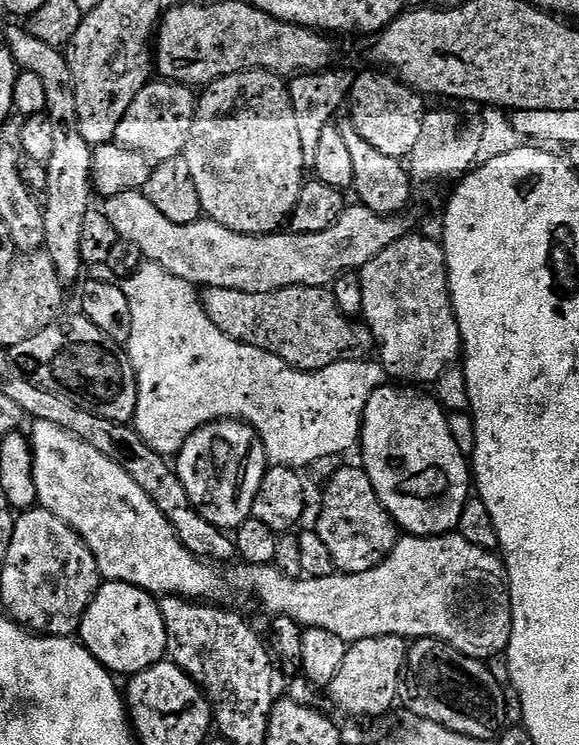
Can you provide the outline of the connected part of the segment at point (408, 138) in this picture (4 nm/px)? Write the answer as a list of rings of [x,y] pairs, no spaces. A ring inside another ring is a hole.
[[[383,71],[364,72],[352,82],[350,106],[352,123],[358,134],[382,154],[400,160],[408,158],[421,137],[423,118],[426,113],[425,97],[408,87],[403,80]],[[384,75],[384,76],[383,76]],[[393,76],[393,77],[392,77]]]

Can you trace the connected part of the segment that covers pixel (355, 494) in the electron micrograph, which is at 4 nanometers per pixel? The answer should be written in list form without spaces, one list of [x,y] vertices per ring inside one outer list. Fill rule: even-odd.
[[[363,467],[337,468],[333,476],[327,477],[324,488],[324,501],[320,504],[320,517],[314,531],[330,552],[335,567],[341,573],[362,574],[378,566],[394,550],[398,539],[396,521],[384,509],[370,478]]]

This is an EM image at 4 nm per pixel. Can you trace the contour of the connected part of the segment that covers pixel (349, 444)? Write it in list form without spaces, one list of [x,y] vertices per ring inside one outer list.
[[[144,262],[141,265],[122,284],[126,302],[130,302],[130,338],[126,351],[138,386],[134,427],[159,456],[175,457],[190,434],[215,420],[243,420],[249,424],[260,438],[265,457],[281,468],[308,470],[318,458],[343,457],[344,452],[351,448],[353,451],[359,445],[366,402],[370,402],[370,394],[374,394],[378,386],[375,363],[345,358],[322,370],[299,372],[282,362],[282,358],[266,354],[266,350],[234,342],[234,338],[222,334],[204,313],[193,285],[157,264]]]

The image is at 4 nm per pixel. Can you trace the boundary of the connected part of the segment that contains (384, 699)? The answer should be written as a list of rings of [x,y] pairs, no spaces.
[[[379,636],[349,645],[341,669],[326,689],[335,710],[354,718],[384,715],[398,700],[402,673],[407,663],[407,649],[407,641],[401,636]]]

